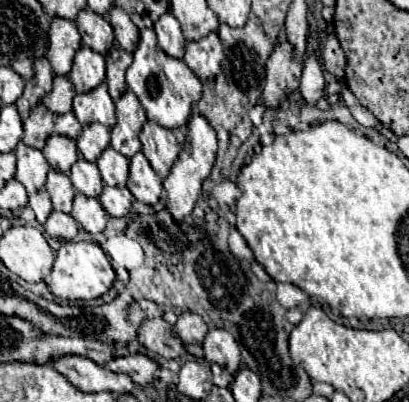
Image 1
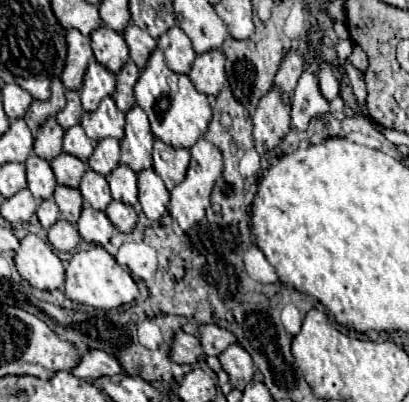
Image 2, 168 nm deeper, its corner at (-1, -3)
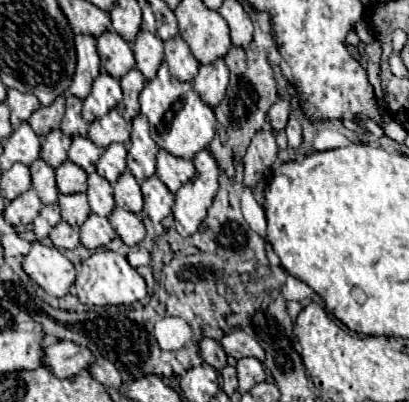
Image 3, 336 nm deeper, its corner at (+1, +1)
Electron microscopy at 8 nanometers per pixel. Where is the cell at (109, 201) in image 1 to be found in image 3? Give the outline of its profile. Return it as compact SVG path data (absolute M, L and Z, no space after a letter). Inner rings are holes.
M115 208L109 216L109 222L113 224L115 232L121 236L121 240L129 246L139 244L145 238L145 226L141 222L141 218L129 210L123 208Z

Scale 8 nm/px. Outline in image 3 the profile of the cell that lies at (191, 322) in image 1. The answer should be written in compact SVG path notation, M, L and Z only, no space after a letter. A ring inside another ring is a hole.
M235 328L235 330L229 330L225 332L221 338L219 338L219 344L221 348L225 350L227 356L233 356L233 358L245 358L245 356L253 356L257 360L263 360L265 358L265 352L263 348L257 344L257 340L253 340L249 334L245 334L243 330Z

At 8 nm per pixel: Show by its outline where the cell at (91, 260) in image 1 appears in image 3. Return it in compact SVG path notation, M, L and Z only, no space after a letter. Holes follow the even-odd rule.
M97 248L89 258L85 258L77 270L75 278L75 292L77 298L83 304L93 304L93 306L109 306L109 304L133 304L137 300L143 300L147 296L147 286L145 280L137 274L137 270L127 262L125 256Z

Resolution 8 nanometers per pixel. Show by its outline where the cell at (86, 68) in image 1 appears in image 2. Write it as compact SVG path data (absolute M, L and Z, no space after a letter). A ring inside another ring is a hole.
M91 62L85 72L83 88L79 92L83 110L93 112L99 106L99 100L103 100L103 96L113 96L113 92L115 92L115 74L111 74L99 62Z

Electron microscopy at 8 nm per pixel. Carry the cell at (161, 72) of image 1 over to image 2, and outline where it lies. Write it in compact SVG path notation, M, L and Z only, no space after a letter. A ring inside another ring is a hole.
M161 50L151 54L145 70L141 72L135 84L135 98L149 116L153 136L173 148L191 148L207 132L211 122L211 106L207 96L195 90L189 76L169 70Z

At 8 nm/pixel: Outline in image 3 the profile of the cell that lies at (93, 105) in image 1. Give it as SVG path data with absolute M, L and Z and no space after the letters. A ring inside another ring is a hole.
M109 110L105 116L89 122L87 136L99 148L107 148L113 142L129 144L129 128L131 128L131 124L117 110Z

